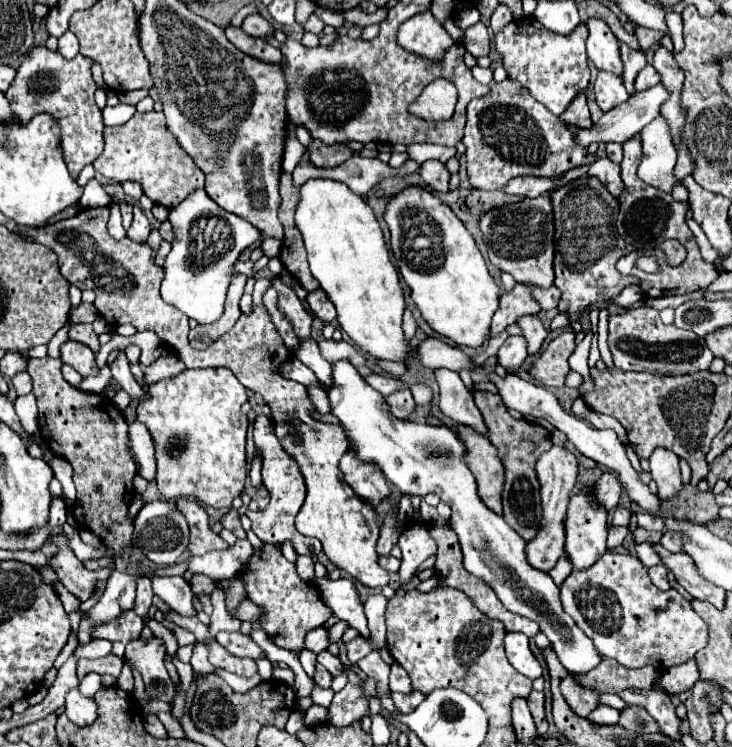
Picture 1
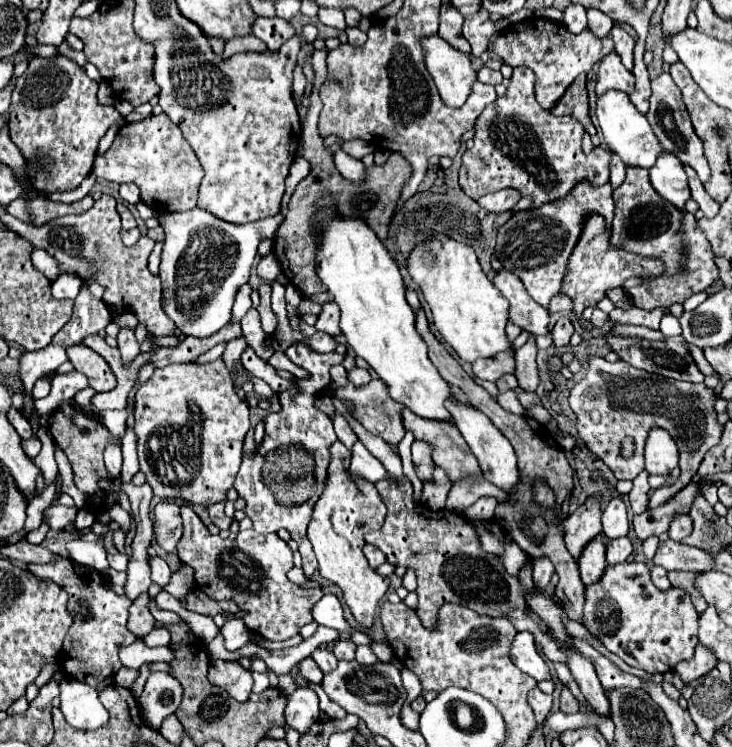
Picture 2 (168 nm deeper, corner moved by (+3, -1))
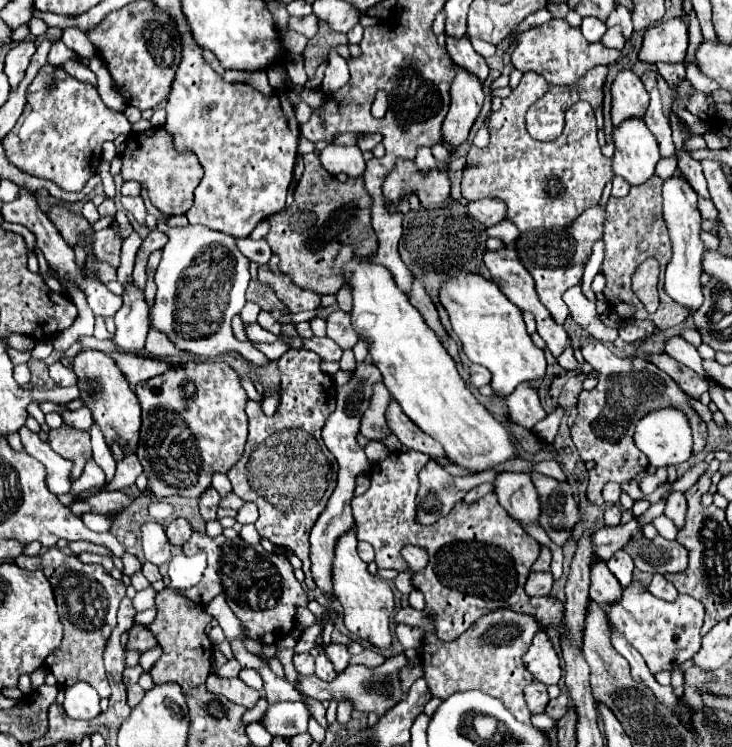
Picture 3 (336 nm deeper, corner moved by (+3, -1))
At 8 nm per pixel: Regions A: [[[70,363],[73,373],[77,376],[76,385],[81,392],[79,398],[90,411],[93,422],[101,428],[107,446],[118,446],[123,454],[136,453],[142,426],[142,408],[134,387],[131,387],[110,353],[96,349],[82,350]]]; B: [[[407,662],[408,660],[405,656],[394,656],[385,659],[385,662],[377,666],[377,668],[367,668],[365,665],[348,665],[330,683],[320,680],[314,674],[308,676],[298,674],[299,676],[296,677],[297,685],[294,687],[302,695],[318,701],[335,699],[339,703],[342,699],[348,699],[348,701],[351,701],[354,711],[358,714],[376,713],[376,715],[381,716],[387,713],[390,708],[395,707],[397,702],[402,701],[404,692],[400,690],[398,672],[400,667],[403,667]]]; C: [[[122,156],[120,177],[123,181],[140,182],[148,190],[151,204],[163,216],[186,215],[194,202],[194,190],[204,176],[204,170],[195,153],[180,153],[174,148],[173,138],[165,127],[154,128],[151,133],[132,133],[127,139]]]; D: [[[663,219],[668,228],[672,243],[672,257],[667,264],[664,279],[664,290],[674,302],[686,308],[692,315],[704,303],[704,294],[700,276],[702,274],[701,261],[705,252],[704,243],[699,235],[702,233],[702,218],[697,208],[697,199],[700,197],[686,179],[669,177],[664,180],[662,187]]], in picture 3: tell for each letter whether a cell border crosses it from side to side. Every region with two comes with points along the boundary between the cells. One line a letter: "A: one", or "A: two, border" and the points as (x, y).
A: one
B: one
C: one
D: one

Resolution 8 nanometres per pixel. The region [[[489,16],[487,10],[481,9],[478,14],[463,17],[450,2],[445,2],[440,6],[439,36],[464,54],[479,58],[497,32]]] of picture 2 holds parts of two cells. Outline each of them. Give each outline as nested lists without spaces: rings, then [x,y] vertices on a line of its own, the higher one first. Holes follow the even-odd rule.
[[[445,2],[440,6],[439,36],[457,50],[470,55],[470,44],[462,34],[463,23],[463,15],[452,7],[450,2]]]
[[[481,9],[478,14],[464,17],[462,34],[471,47],[470,55],[479,58],[488,50],[491,37],[497,32],[495,23],[489,18],[487,10]]]

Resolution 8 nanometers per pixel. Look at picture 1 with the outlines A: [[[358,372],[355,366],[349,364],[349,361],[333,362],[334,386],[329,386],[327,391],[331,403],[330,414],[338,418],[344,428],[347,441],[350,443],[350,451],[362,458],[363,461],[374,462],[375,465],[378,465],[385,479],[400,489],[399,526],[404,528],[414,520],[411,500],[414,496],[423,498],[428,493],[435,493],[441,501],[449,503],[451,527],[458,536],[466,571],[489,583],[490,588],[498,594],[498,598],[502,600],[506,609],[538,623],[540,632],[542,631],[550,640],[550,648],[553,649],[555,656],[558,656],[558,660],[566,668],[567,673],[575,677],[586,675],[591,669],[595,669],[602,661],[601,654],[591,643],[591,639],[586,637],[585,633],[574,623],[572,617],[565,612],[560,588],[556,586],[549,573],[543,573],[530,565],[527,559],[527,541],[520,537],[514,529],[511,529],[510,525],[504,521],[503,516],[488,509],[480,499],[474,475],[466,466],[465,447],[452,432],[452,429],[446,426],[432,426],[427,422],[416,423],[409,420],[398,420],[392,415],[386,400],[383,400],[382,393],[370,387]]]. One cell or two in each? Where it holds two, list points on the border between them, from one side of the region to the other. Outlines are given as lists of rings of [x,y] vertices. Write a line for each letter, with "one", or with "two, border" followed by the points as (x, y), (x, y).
A: one

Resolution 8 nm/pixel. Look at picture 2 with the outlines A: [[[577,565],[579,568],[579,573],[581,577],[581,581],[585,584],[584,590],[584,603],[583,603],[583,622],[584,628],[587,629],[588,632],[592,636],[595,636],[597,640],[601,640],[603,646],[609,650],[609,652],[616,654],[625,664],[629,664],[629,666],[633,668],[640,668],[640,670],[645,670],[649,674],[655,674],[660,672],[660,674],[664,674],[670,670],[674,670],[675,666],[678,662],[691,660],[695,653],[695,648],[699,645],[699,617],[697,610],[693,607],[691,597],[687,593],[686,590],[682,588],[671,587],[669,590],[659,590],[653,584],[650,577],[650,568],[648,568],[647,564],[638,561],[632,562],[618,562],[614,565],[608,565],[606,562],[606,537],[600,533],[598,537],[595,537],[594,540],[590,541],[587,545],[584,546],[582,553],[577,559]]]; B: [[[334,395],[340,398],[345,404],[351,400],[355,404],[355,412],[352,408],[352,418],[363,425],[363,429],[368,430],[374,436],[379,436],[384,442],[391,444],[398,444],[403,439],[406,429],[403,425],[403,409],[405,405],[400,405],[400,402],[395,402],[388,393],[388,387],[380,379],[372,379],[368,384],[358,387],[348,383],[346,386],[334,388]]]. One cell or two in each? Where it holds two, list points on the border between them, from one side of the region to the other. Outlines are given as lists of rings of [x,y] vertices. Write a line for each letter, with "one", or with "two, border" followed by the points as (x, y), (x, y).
A: two, border (608, 565), (596, 581), (585, 586)
B: one

